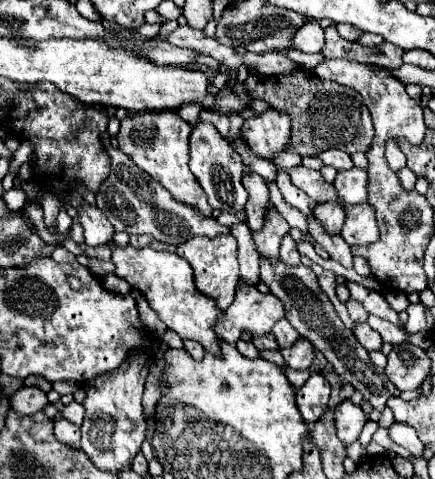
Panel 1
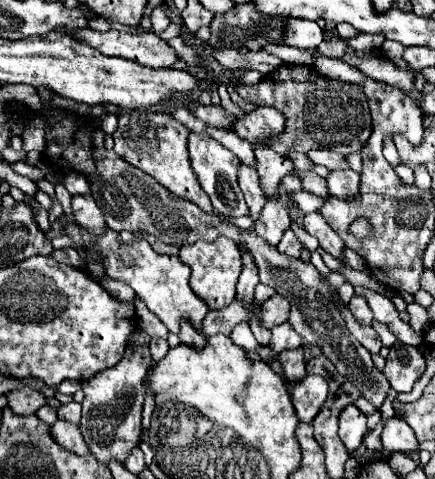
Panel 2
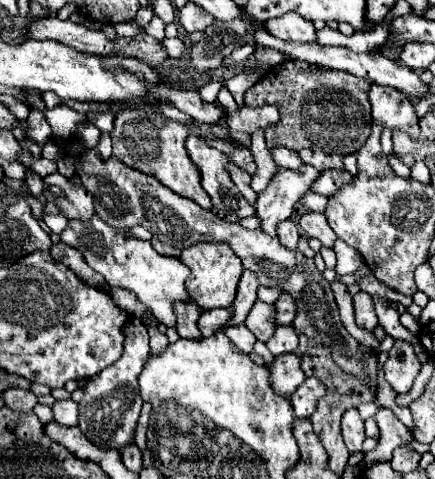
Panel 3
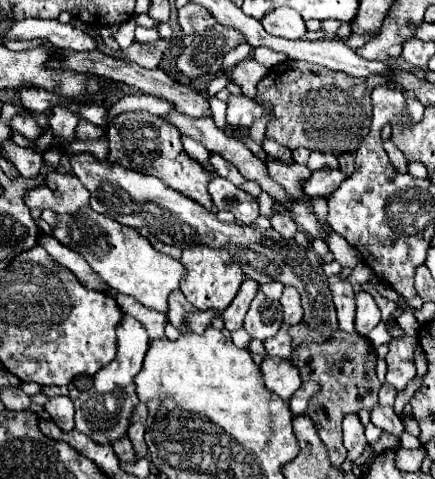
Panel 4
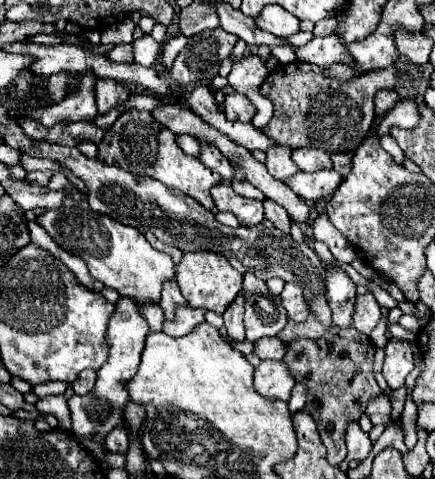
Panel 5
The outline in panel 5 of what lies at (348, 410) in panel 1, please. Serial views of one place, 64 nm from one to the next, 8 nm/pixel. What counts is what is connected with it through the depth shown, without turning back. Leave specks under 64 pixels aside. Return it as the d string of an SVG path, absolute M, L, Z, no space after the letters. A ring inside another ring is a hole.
M358 422L348 424L348 432L346 432L346 446L348 446L348 456L346 460L356 460L356 462L364 462L372 450L372 440L368 438L368 434L362 432L362 428L358 426Z

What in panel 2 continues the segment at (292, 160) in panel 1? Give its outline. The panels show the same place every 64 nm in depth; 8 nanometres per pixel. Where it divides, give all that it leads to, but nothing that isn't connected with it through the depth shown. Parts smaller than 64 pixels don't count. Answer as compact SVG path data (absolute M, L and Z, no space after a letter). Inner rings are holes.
M258 144L254 148L254 156L256 156L256 172L260 176L260 184L266 192L274 192L278 188L278 182L282 176L286 176L292 168L290 162L284 160L284 156L276 154L272 148Z

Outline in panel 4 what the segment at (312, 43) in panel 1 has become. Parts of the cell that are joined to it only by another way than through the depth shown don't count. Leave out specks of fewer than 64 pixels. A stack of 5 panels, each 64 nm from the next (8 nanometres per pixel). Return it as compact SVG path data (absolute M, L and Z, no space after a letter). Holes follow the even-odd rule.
M276 8L276 10L268 12L268 16L264 16L260 22L262 22L264 30L274 36L298 40L306 34L302 16L298 12L294 12L292 8Z

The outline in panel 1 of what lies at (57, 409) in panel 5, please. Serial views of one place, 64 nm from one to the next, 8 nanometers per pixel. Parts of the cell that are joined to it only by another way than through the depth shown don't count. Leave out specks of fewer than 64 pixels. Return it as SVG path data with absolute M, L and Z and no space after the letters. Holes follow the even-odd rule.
M70 402L70 404L62 410L62 416L64 416L66 420L70 420L72 424L80 426L80 424L82 424L82 418L84 418L84 406L78 404L78 402Z

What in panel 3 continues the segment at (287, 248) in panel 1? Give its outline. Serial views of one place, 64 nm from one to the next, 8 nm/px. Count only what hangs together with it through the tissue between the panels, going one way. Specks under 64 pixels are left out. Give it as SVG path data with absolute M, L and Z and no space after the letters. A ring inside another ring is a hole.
M284 220L284 222L280 222L280 228L278 228L278 238L280 238L280 242L286 246L286 248L290 248L290 250L296 250L296 244L298 244L298 238L300 238L300 234L298 234L298 226L294 224L294 220Z

